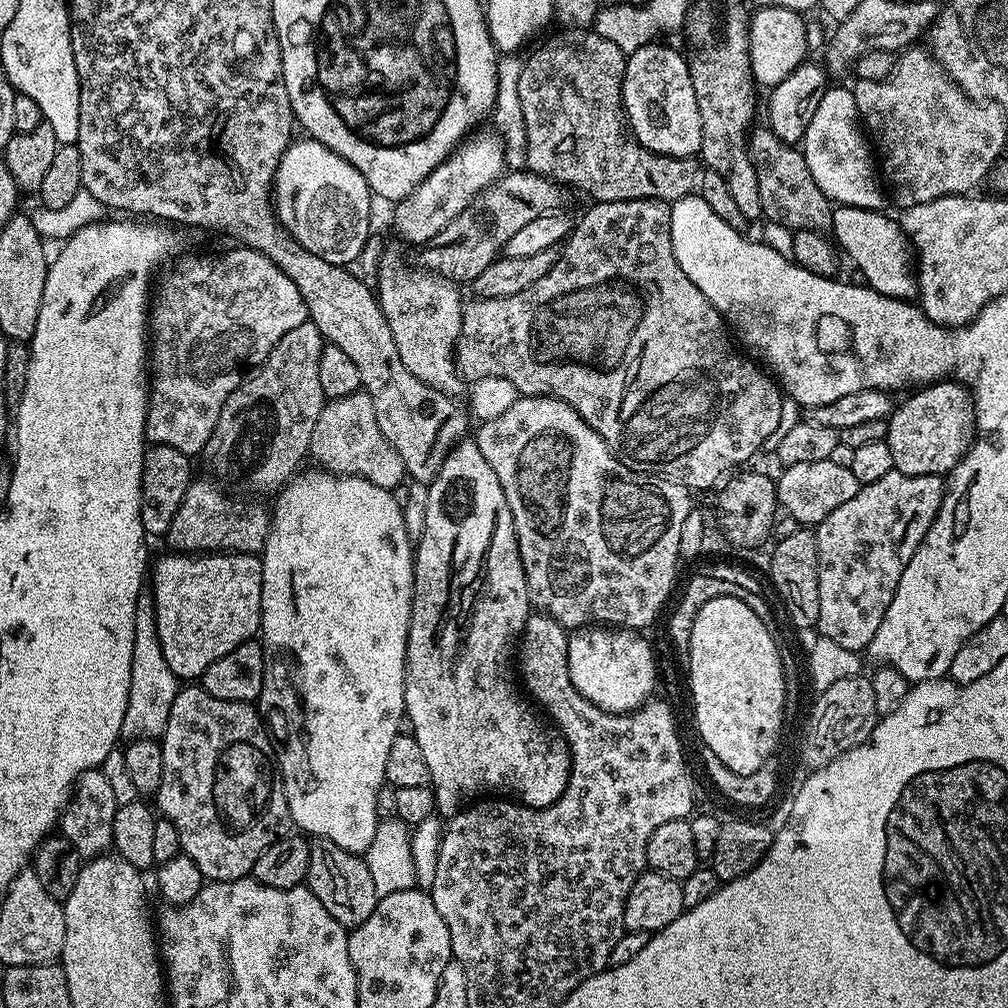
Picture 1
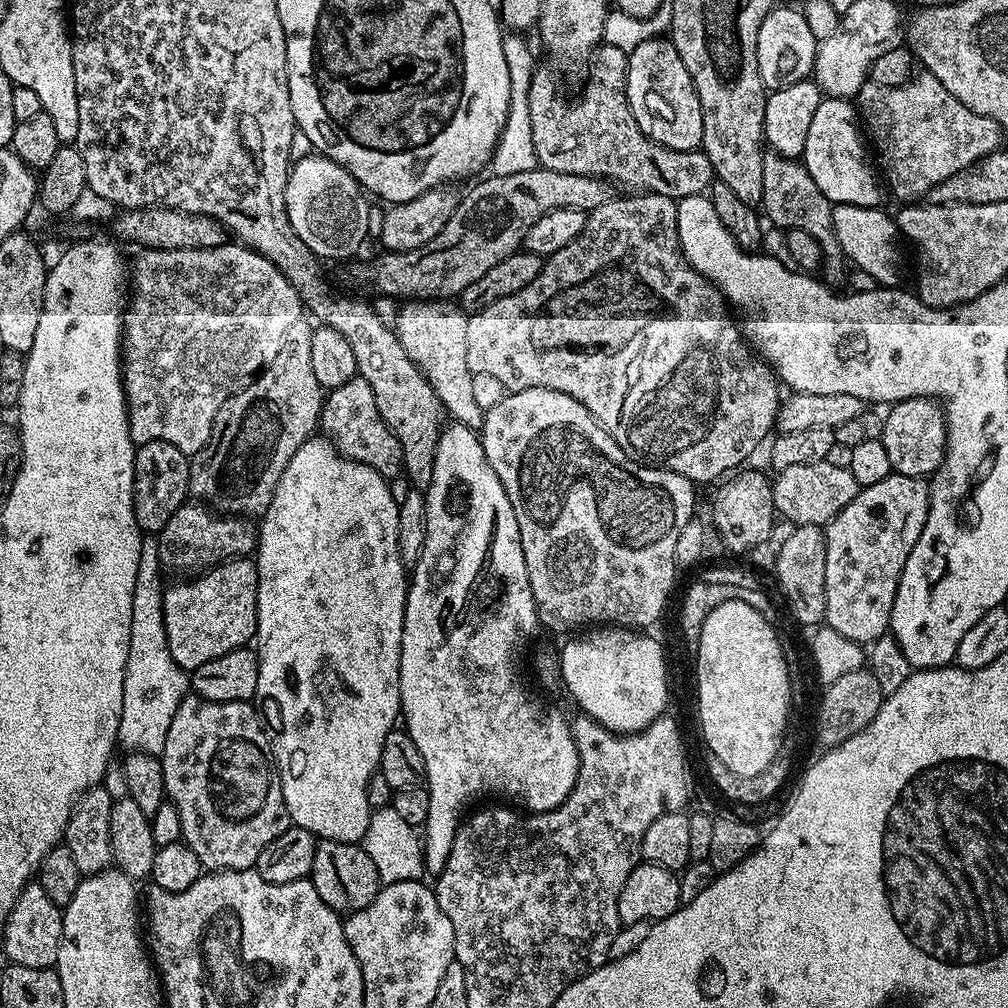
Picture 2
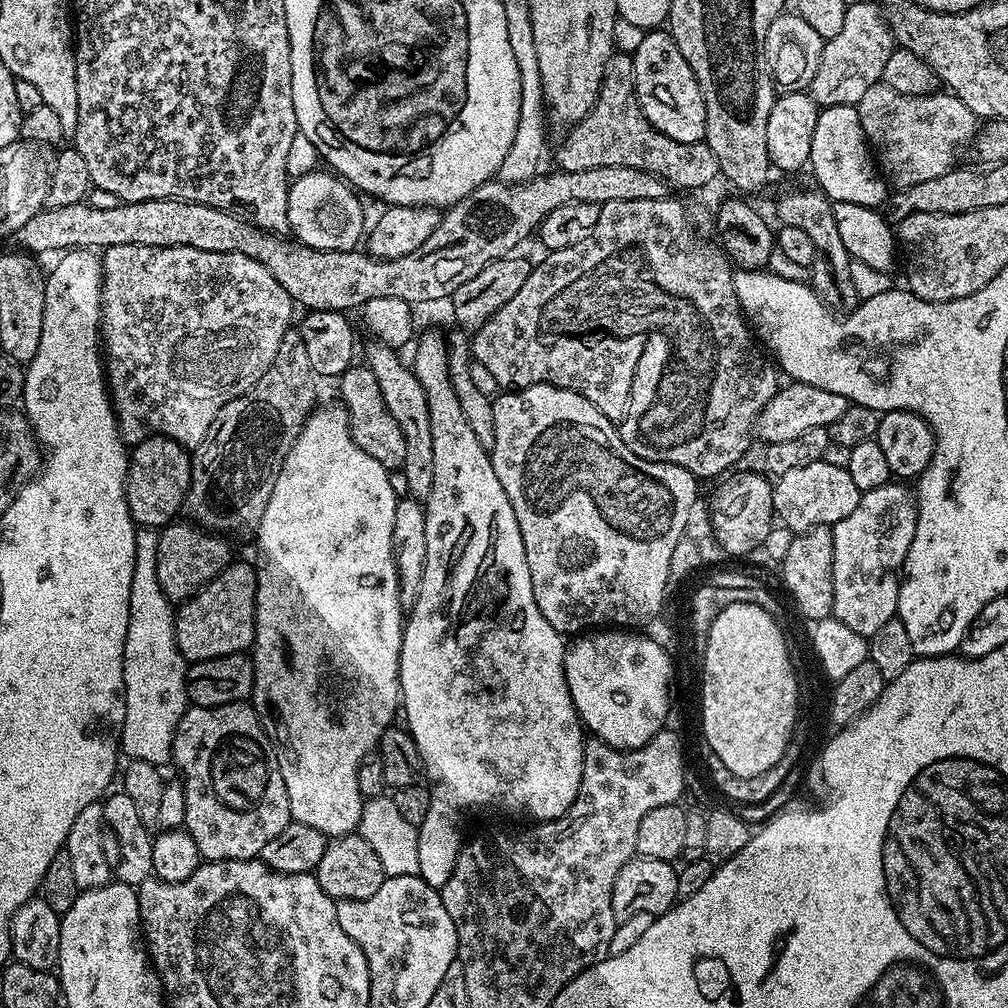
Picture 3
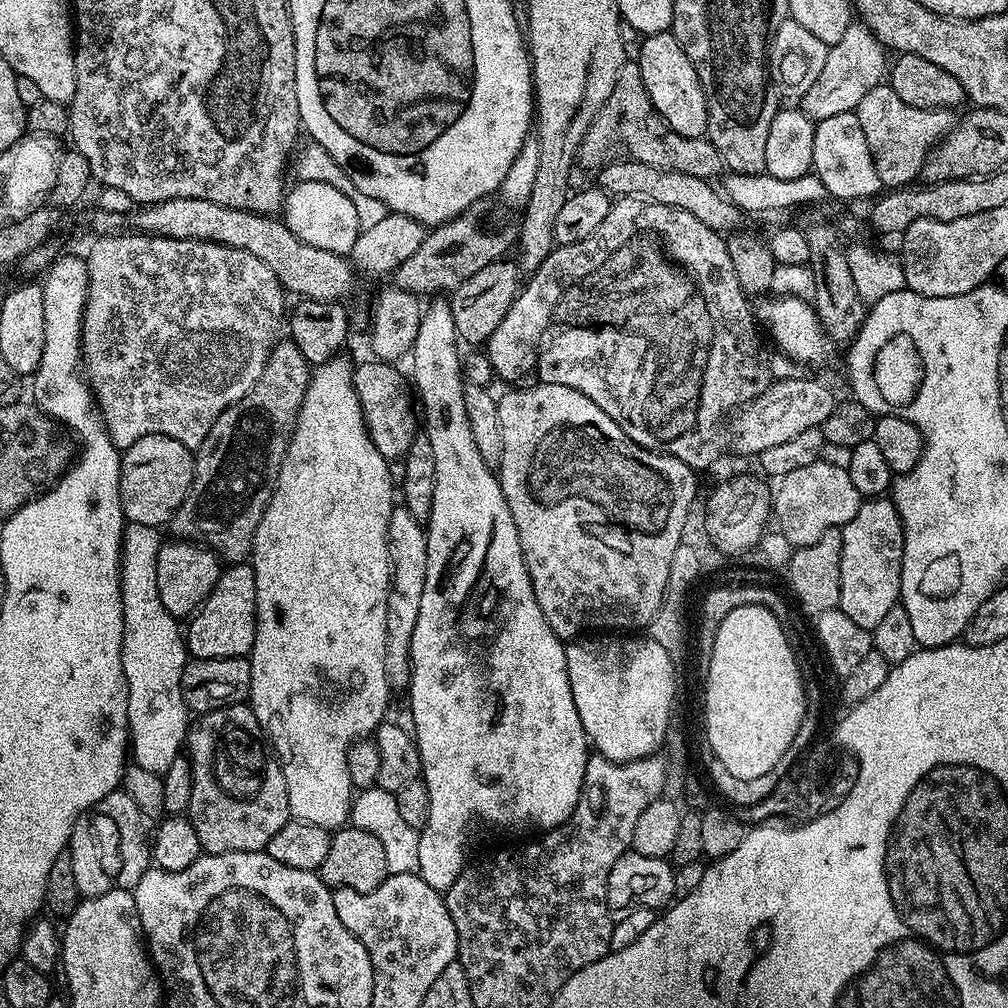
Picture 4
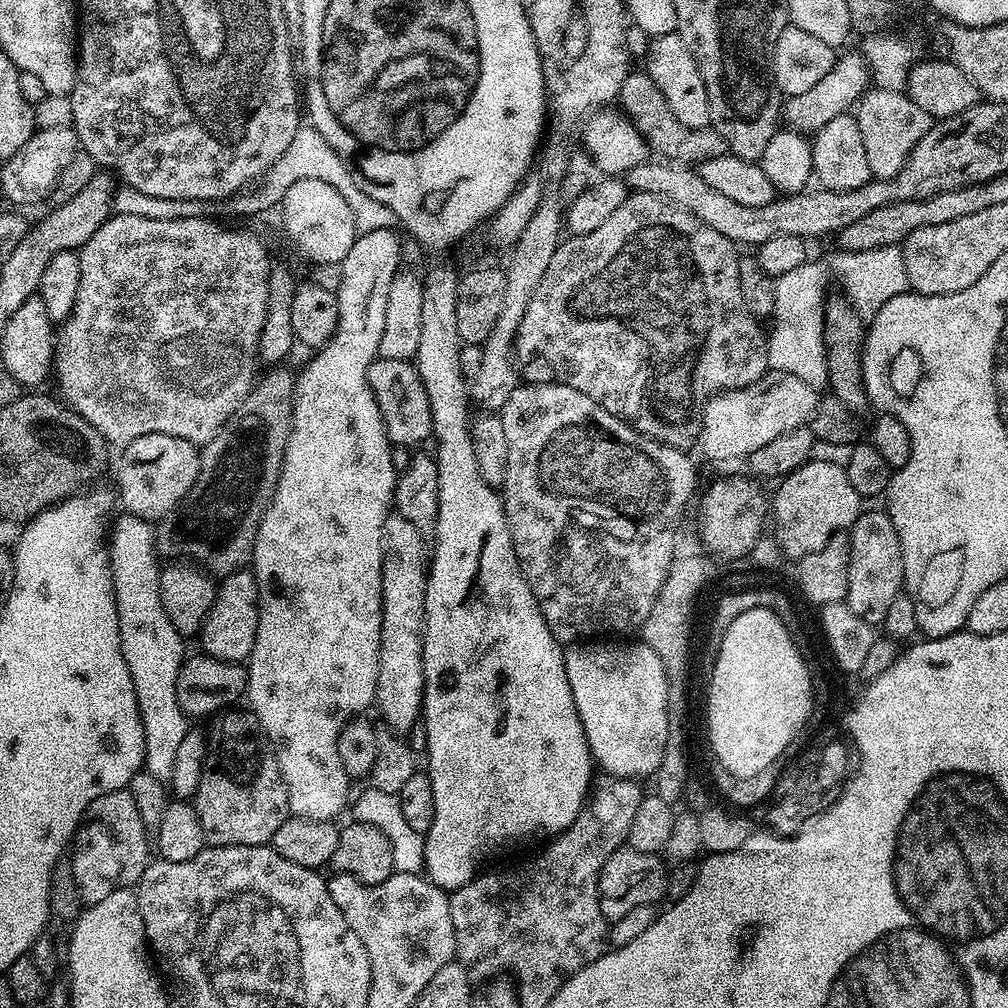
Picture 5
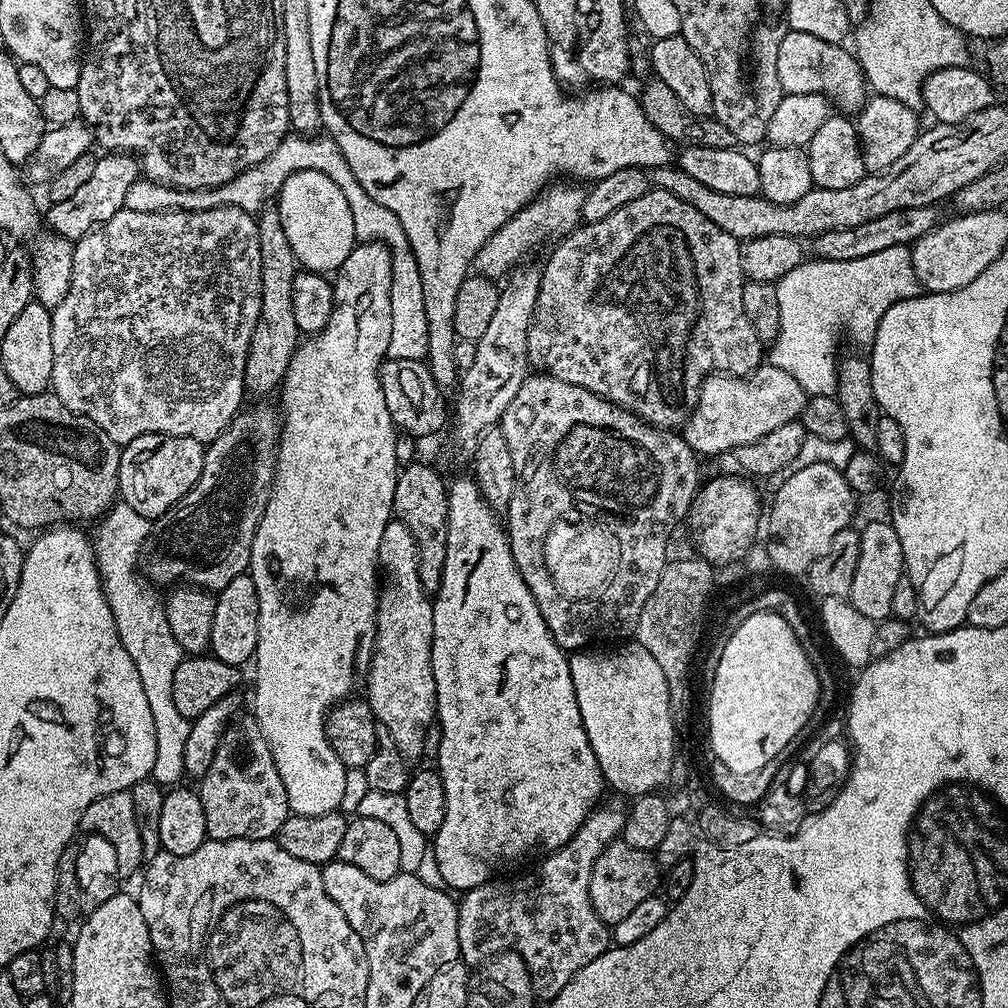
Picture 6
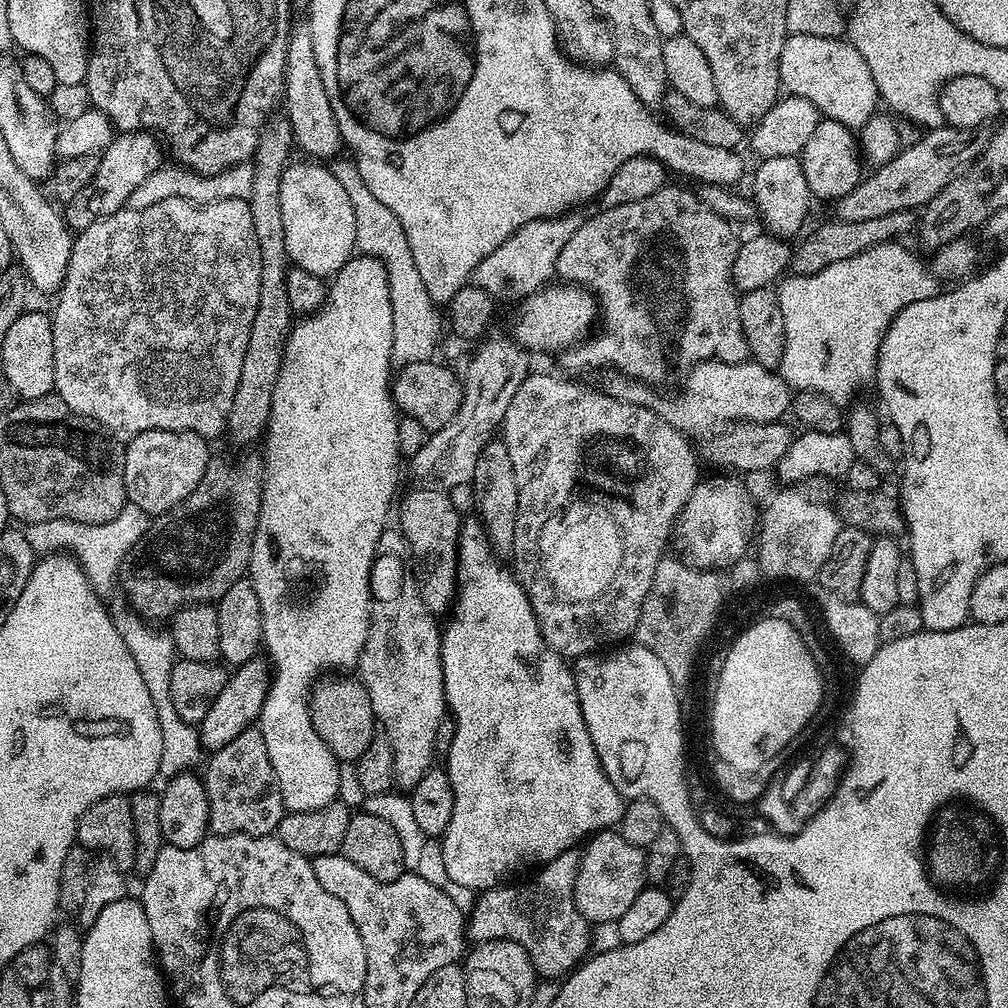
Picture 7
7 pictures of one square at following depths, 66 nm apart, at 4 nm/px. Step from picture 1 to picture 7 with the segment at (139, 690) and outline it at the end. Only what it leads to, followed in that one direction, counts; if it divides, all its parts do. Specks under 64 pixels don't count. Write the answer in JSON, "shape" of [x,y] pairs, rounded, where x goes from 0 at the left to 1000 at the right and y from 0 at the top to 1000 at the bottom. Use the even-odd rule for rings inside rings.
{"shape":[[[124,500],[123,505],[109,514],[104,520],[82,520],[72,516],[45,516],[27,521],[26,531],[32,547],[37,550],[70,550],[75,553],[79,564],[91,578],[91,583],[97,589],[104,589],[111,582],[116,582],[119,570],[119,559],[132,542],[143,535],[149,519],[147,509],[137,502]],[[116,589],[111,599],[109,595],[109,606],[117,629],[121,629],[121,637],[125,637],[125,645],[129,645],[129,650],[133,652],[137,669],[141,669],[141,677],[145,677],[145,685],[149,685],[149,692],[153,695],[153,704],[157,708],[157,720],[161,720],[161,756],[157,759],[158,769],[170,772],[193,763],[193,758],[198,754],[198,746],[200,747],[198,727],[180,712],[177,704],[173,704],[173,696],[169,692],[169,669],[177,654],[170,630],[166,626],[158,627],[155,624],[158,622],[144,617],[137,608],[128,605],[122,590]]]}

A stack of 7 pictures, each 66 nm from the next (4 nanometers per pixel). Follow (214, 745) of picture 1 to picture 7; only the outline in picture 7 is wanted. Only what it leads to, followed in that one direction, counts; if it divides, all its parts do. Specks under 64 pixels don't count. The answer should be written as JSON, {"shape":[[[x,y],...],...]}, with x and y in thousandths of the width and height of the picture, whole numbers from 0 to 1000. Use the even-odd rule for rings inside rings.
{"shape":[[[251,720],[240,724],[232,736],[224,736],[220,744],[209,747],[210,755],[206,763],[200,766],[204,792],[208,800],[206,809],[206,820],[213,828],[227,829],[228,827],[244,827],[245,829],[269,829],[274,820],[284,809],[284,803],[280,796],[278,781],[274,778],[274,769],[268,760],[268,748],[264,748],[264,736],[260,732],[257,721]]]}

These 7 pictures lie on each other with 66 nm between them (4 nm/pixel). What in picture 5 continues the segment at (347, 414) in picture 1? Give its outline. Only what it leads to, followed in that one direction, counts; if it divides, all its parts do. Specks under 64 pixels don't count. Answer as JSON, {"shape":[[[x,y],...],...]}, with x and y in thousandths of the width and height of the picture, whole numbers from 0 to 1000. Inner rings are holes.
{"shape":[[[375,355],[365,365],[365,382],[375,399],[381,427],[386,438],[393,442],[417,442],[429,432],[429,408],[423,395],[423,385],[412,360],[403,357]]]}

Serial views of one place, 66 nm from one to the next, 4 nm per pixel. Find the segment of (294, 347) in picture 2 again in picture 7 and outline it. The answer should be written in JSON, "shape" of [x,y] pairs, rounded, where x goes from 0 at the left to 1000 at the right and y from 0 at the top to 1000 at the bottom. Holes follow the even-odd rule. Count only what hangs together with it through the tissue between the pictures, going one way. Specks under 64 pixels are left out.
{"shape":[[[259,449],[214,452],[207,455],[200,478],[180,500],[154,513],[143,535],[119,559],[118,574],[130,606],[144,616],[170,616],[171,610],[189,597],[216,597],[232,577],[243,574],[262,485]]]}

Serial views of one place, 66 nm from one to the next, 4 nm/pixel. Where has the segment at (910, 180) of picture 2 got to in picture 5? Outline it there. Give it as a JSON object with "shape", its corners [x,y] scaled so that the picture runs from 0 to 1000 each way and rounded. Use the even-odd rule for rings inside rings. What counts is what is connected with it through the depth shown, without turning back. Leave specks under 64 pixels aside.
{"shape":[[[876,85],[862,86],[849,100],[847,114],[851,130],[855,133],[855,145],[859,148],[859,161],[863,165],[866,179],[882,179],[895,169],[903,157],[907,145],[925,127],[927,117],[907,105],[907,101],[896,90],[879,89]]]}

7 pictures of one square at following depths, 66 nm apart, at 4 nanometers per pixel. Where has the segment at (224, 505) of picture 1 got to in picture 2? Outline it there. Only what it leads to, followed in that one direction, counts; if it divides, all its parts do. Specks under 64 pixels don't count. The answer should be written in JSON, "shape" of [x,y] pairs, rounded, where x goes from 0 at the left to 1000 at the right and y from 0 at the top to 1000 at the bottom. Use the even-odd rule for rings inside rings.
{"shape":[[[198,498],[177,502],[177,506],[169,510],[169,518],[165,518],[155,532],[160,564],[168,568],[183,567],[179,569],[197,569],[215,560],[223,560],[225,556],[249,553],[255,539],[256,524],[249,515],[224,512]]]}

